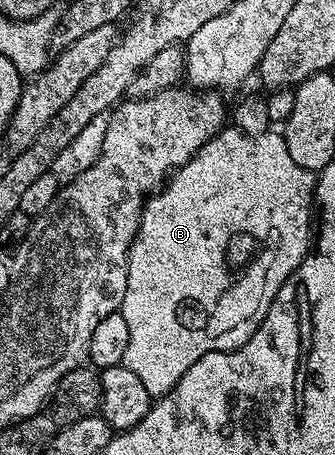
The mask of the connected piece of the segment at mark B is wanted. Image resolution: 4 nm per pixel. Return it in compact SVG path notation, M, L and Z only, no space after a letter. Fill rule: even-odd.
M233 126L223 127L184 167L174 169L166 183L147 199L142 208L138 236L132 242L128 254L128 286L124 290L120 309L124 323L128 325L128 350L124 350L122 363L128 370L132 370L132 374L136 374L136 378L140 378L144 390L148 390L152 398L173 390L176 382L188 374L188 366L204 358L204 354L230 352L233 348L244 346L244 342L256 334L260 322L264 322L264 314L268 314L268 306L272 306L280 286L284 286L286 279L293 274L296 266L300 266L312 247L312 205L316 176L304 166L296 166L292 154L288 154L285 135L281 131L274 131L267 130L259 136L248 136Z

